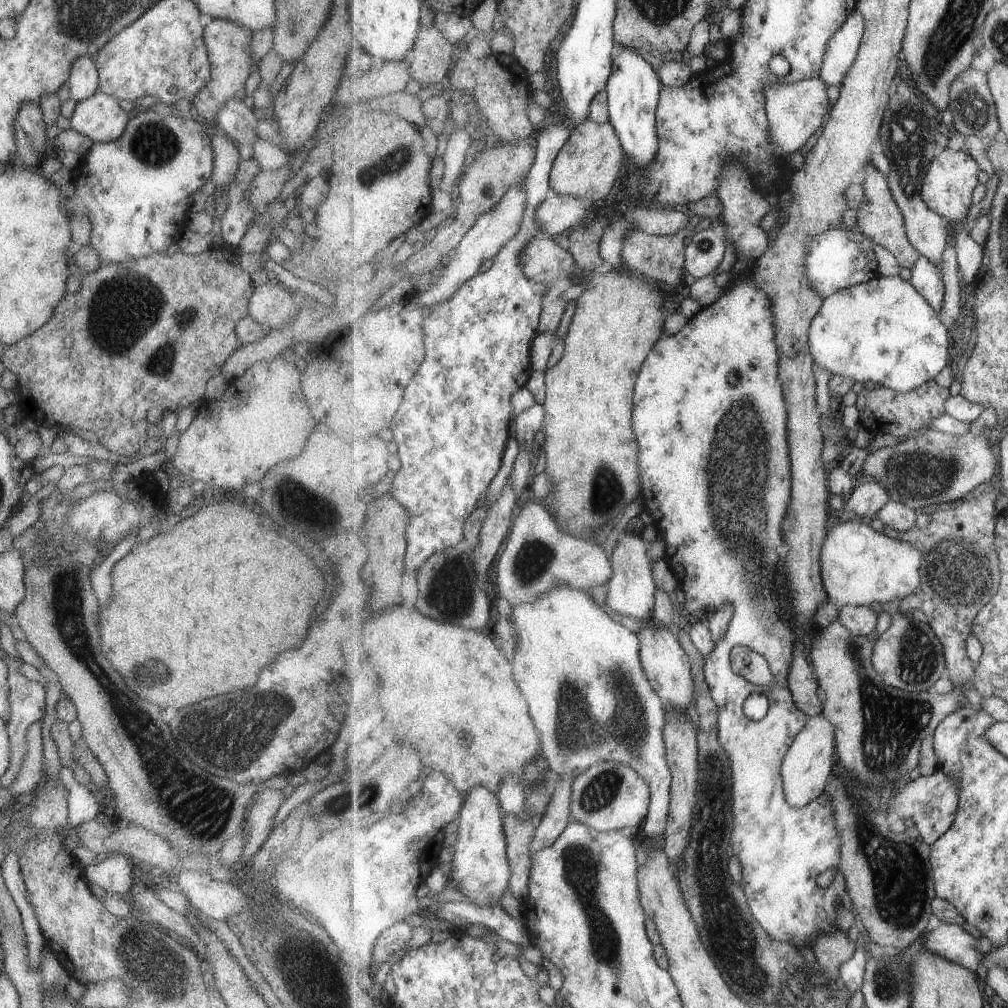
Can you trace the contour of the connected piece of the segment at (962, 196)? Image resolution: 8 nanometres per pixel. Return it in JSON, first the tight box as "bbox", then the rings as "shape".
{"bbox":[921,146,979,227],"shape":[[[948,146],[929,164],[929,170],[921,191],[925,204],[933,212],[944,216],[951,227],[955,224],[961,224],[961,220],[969,214],[969,208],[973,206],[971,196],[979,184],[977,174],[979,174],[979,164],[973,156],[970,156],[968,152],[956,151]]]}

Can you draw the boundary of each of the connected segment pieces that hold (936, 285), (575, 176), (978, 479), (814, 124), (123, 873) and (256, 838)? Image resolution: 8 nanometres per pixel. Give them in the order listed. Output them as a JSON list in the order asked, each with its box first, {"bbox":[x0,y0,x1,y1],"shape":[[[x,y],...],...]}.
[{"bbox":[910,255,946,314],"shape":[[[921,255],[917,264],[911,270],[910,280],[913,286],[927,297],[940,314],[942,302],[945,298],[946,284],[943,280],[942,271],[932,263],[926,256]]]},{"bbox":[550,118,624,204],"shape":[[[589,118],[585,119],[571,133],[557,155],[550,174],[552,193],[577,197],[590,204],[596,199],[607,198],[615,186],[615,180],[624,171],[621,167],[624,165],[623,152],[624,146],[611,121],[598,123]]]},{"bbox":[863,430,995,510],"shape":[[[925,430],[916,437],[909,437],[894,447],[883,447],[866,457],[863,474],[871,476],[873,480],[884,484],[889,491],[891,501],[902,502],[917,510],[922,506],[955,502],[958,498],[965,498],[971,490],[986,487],[989,478],[995,474],[995,456],[991,450],[992,435],[975,436],[969,431],[965,436],[953,436],[943,431]]]},{"bbox":[765,77,829,157],"shape":[[[823,77],[805,79],[788,85],[773,83],[765,85],[766,110],[770,124],[770,135],[780,157],[789,156],[809,142],[809,138],[823,126],[825,114],[829,113],[829,84]]]},{"bbox":[84,852,134,895],"shape":[[[113,852],[107,854],[101,862],[95,861],[84,867],[84,878],[88,884],[97,884],[106,893],[121,895],[129,892],[133,884],[131,879],[134,865],[130,857]]]},{"bbox":[245,788,285,858],"shape":[[[263,788],[255,793],[253,806],[245,814],[246,826],[248,828],[248,839],[251,844],[245,846],[251,858],[259,846],[265,841],[271,832],[270,824],[275,811],[285,798],[279,789]]]}]

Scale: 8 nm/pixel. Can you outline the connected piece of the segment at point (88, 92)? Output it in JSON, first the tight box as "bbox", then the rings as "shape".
{"bbox":[67,56,99,104],"shape":[[[79,56],[72,62],[72,68],[67,80],[69,100],[77,104],[85,98],[95,94],[99,82],[94,58],[91,56]]]}

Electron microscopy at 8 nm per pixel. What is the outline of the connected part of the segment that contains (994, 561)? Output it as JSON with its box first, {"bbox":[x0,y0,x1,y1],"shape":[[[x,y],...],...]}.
{"bbox":[883,488,1002,694],"shape":[[[989,488],[982,492],[977,498],[971,498],[963,502],[957,508],[935,511],[932,514],[929,526],[924,529],[916,525],[905,532],[898,531],[892,526],[886,525],[883,532],[891,538],[909,543],[923,554],[923,566],[921,571],[922,586],[916,593],[907,596],[907,600],[917,600],[917,608],[924,613],[928,622],[944,646],[947,663],[947,677],[954,687],[959,687],[966,694],[966,686],[972,683],[975,663],[969,658],[968,638],[974,632],[974,622],[980,610],[996,596],[1000,589],[1002,572],[1000,569],[1000,554],[996,547],[996,520],[1000,514],[997,512],[997,497],[1002,491],[998,488]]]}

